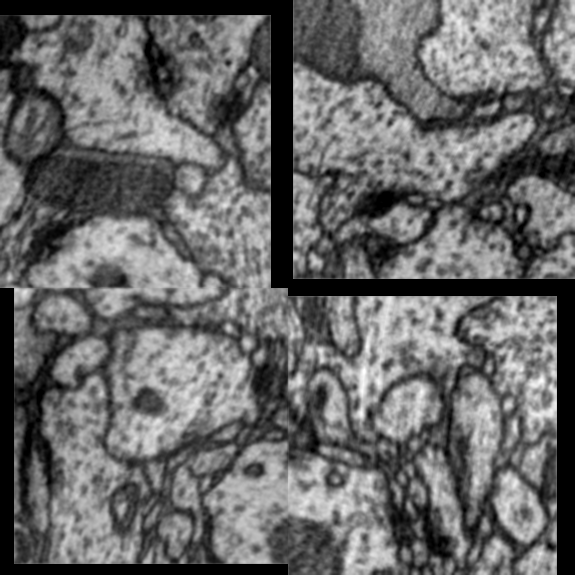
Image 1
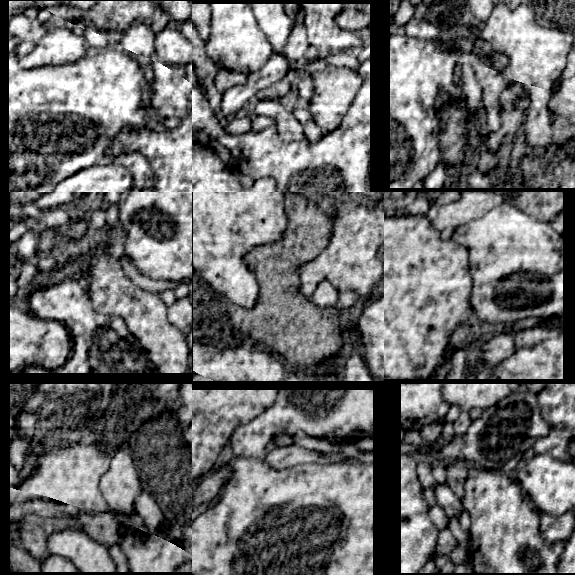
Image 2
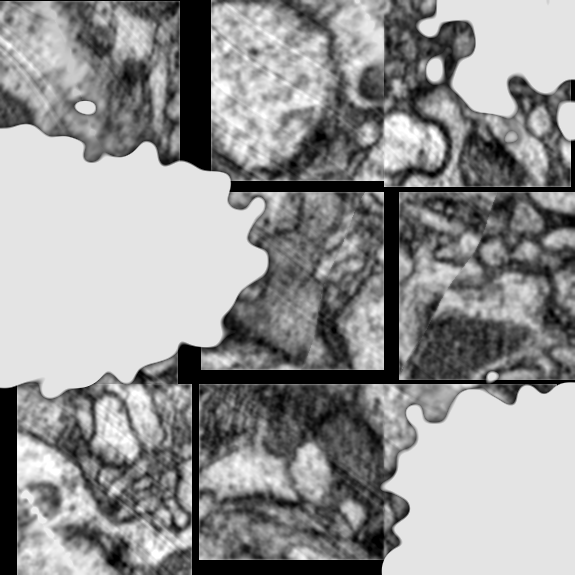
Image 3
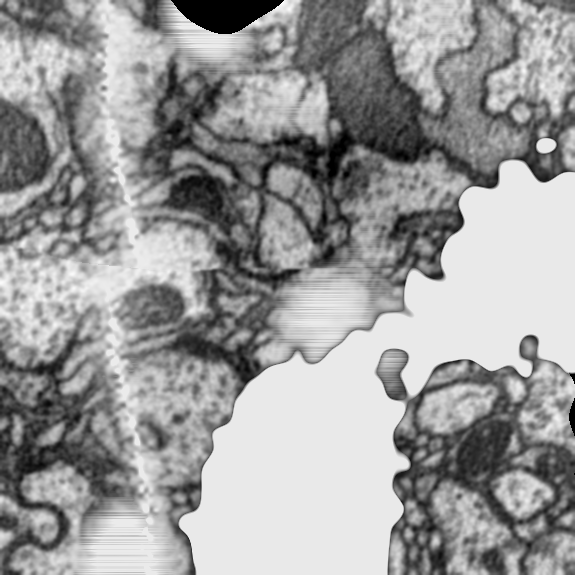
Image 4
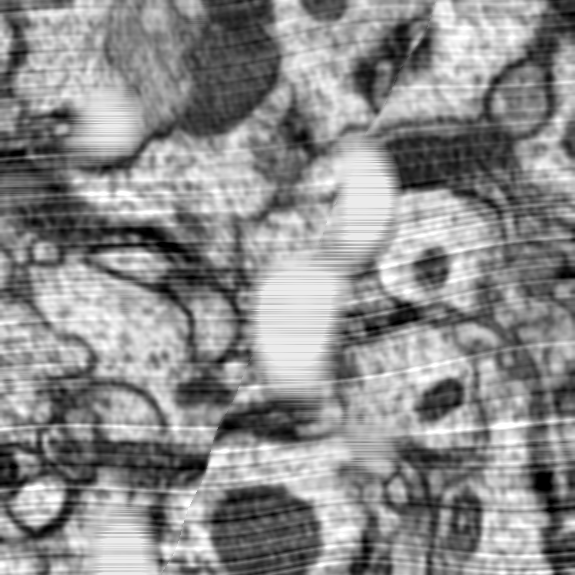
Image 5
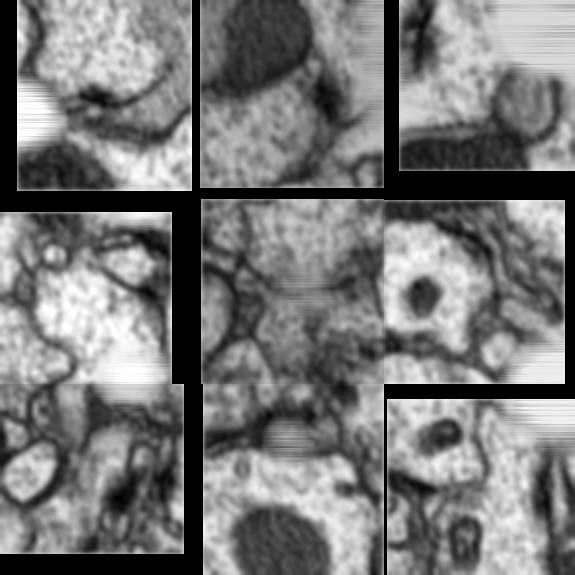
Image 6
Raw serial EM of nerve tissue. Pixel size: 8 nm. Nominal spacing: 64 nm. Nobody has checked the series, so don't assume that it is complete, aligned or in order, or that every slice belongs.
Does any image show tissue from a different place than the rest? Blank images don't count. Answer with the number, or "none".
none

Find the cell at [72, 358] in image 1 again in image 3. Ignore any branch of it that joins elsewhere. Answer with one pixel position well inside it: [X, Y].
[368, 133]

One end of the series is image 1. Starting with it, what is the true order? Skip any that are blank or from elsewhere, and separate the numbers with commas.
1, 6, 5, 4, 2, 3

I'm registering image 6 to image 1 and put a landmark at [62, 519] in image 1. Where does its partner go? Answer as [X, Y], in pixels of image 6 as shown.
[536, 539]

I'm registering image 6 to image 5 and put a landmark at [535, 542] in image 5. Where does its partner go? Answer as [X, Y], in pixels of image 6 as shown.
[534, 560]

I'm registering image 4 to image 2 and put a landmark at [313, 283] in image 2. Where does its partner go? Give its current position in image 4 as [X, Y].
[506, 96]

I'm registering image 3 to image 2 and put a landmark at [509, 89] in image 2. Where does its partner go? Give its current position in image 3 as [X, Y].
[133, 94]

